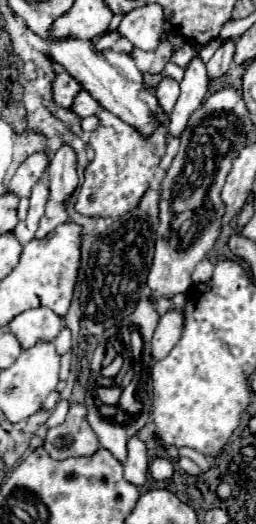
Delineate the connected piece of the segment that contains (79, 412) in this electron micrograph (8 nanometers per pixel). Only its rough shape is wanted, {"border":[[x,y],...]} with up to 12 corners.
{"border":[[84,405],[48,429],[44,449],[58,461],[100,449]]}

